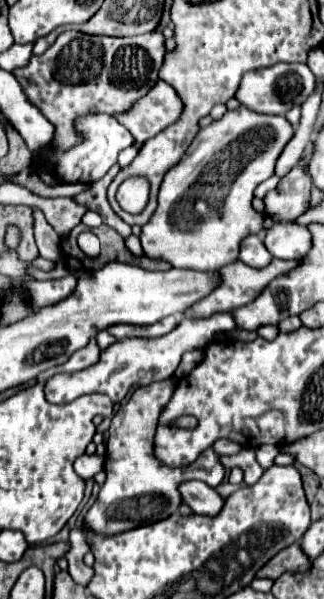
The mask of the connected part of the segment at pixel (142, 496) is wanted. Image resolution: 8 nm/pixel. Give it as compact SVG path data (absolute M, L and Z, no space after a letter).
M161 380L153 382L151 386L137 388L127 404L119 406L117 414L111 418L109 426L109 440L107 440L107 454L105 454L105 472L107 480L101 486L97 502L89 508L87 516L83 518L85 524L93 532L101 534L115 534L133 530L143 524L151 524L171 514L179 512L183 498L179 494L179 484L187 480L203 480L209 482L211 488L217 488L225 478L225 468L219 462L219 454L215 450L205 450L197 462L183 466L181 470L173 470L169 466L161 466L153 454L153 434L157 428L157 418L161 406L169 402L173 394L173 382Z

